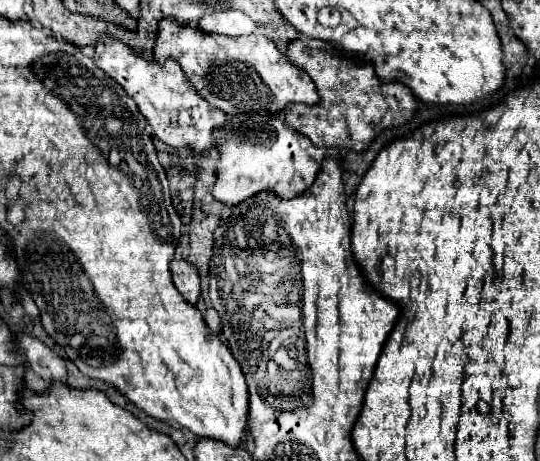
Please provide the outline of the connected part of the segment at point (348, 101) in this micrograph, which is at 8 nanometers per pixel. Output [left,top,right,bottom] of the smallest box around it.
[285,37,417,151]

